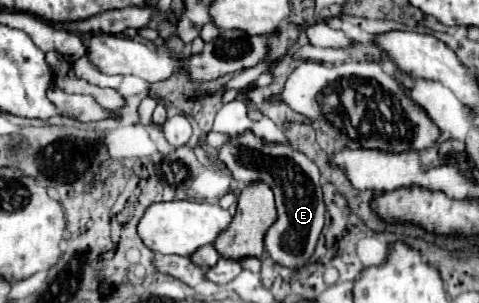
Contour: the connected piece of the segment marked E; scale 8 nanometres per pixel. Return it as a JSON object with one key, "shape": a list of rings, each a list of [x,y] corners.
{"shape":[[[252,132],[238,134],[234,142],[220,148],[220,160],[230,168],[232,176],[238,182],[254,182],[262,178],[270,184],[278,208],[278,220],[274,222],[274,226],[270,226],[264,242],[270,258],[286,268],[298,268],[306,264],[314,252],[326,216],[318,166],[308,156],[296,152],[290,146],[284,146],[280,142],[264,144]]]}

